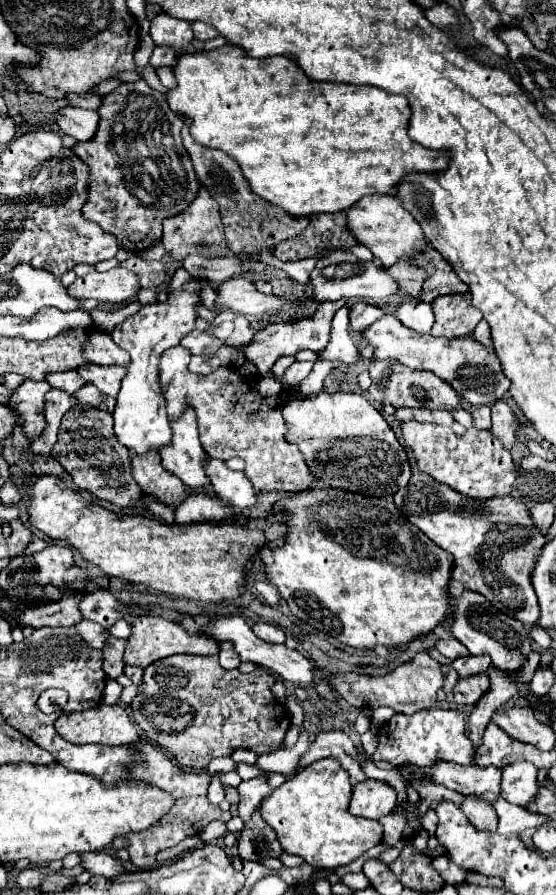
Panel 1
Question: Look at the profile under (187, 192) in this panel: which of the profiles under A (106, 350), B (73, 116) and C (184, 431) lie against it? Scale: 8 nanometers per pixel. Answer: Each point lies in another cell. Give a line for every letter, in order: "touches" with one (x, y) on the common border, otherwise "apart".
A: apart
B: touches (95, 131)
C: apart

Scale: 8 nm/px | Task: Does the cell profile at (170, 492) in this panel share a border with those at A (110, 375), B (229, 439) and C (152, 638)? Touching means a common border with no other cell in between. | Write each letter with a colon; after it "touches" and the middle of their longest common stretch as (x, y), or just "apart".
A: apart
B: apart
C: apart

